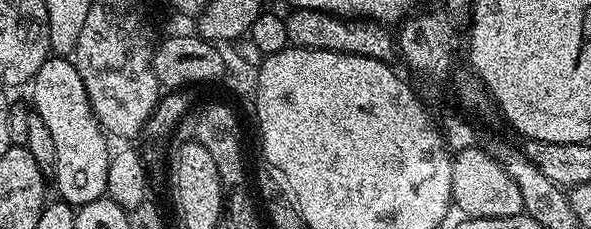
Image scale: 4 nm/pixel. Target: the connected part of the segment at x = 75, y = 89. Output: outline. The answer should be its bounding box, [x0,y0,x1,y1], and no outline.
[29,54,112,206]

